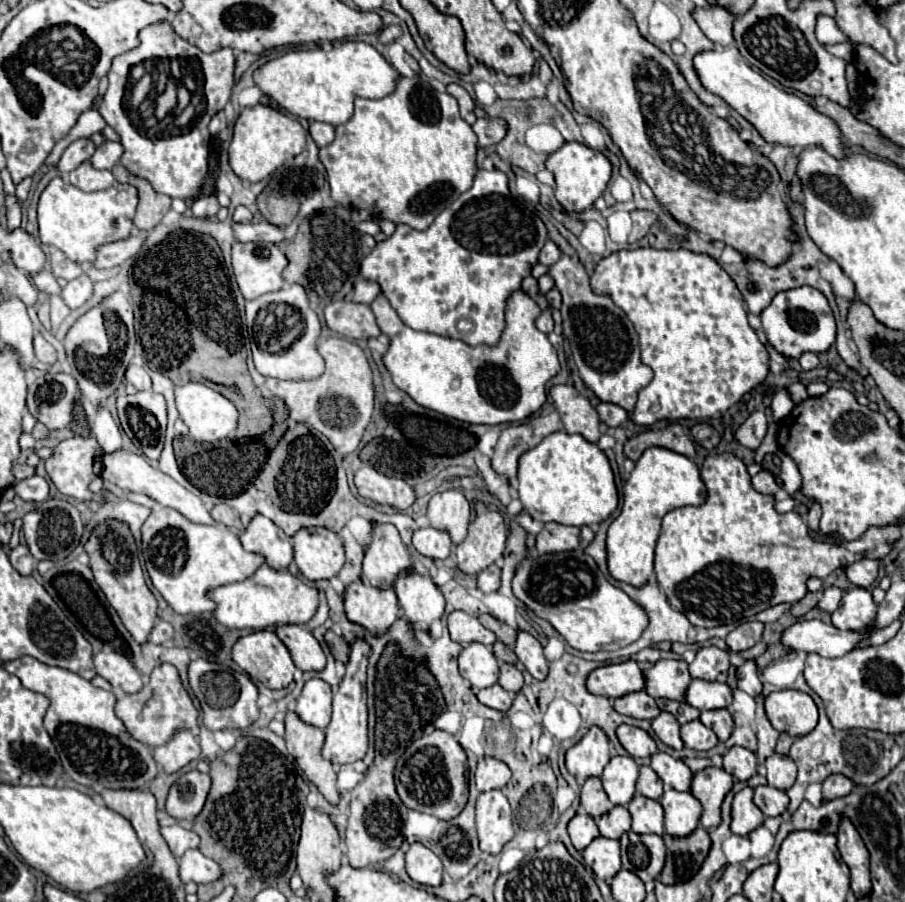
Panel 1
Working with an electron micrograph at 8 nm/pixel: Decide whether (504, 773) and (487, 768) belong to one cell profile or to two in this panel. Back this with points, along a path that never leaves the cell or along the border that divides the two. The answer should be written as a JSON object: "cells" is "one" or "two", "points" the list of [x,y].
{"cells":"one","points":[[495,776]]}

